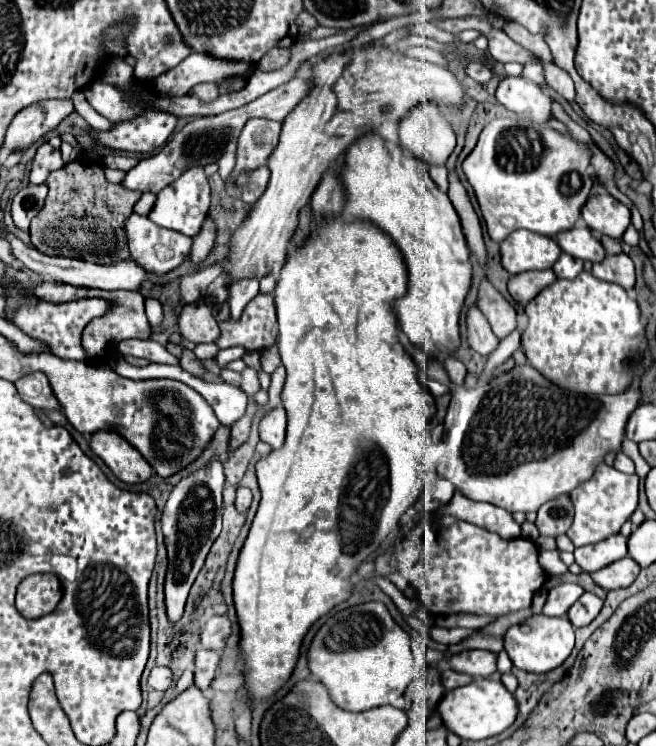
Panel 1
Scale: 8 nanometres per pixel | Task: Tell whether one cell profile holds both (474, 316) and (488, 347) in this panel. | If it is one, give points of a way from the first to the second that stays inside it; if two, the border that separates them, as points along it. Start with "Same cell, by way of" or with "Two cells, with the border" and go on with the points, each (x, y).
Same cell, by way of (481, 332)

